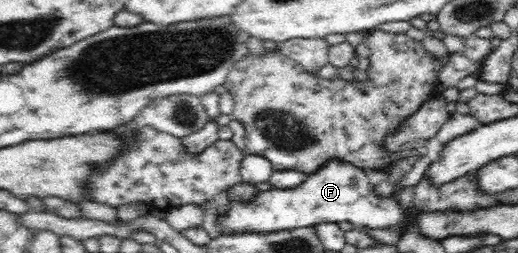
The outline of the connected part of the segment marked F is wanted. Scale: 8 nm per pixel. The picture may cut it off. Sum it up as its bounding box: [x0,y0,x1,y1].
[216,158,408,235]

